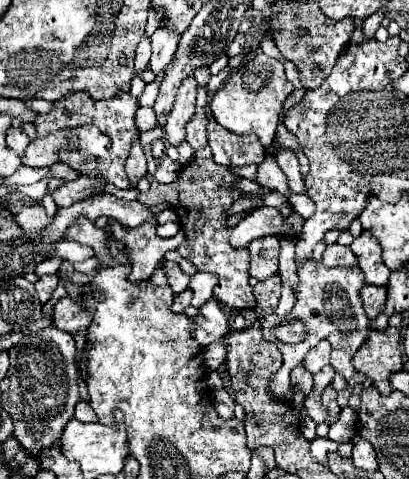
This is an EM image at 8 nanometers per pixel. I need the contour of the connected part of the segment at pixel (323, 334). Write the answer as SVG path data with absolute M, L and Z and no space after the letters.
M312 259L304 261L302 265L298 265L298 285L294 287L294 295L296 295L296 305L288 316L282 319L304 319L306 323L306 329L308 329L308 337L298 343L298 345L288 345L288 343L280 343L276 337L274 337L275 322L278 318L275 318L275 314L262 317L260 322L262 327L263 337L278 345L282 357L284 357L284 363L280 367L280 371L276 371L276 375L272 377L270 381L270 391L272 395L280 401L280 397L284 397L284 401L290 403L292 399L292 387L290 387L290 371L304 359L306 353L318 341L328 340L332 343L332 355L330 355L330 365L346 379L346 389L344 391L338 391L338 405L344 407L348 403L348 397L352 395L352 389L358 385L358 383L364 383L364 373L356 371L350 363L352 355L360 349L360 345L366 341L368 337L368 317L364 315L364 309L362 309L362 301L360 301L360 289L364 285L364 273L360 271L358 265L354 267L324 267L322 263L314 263Z

